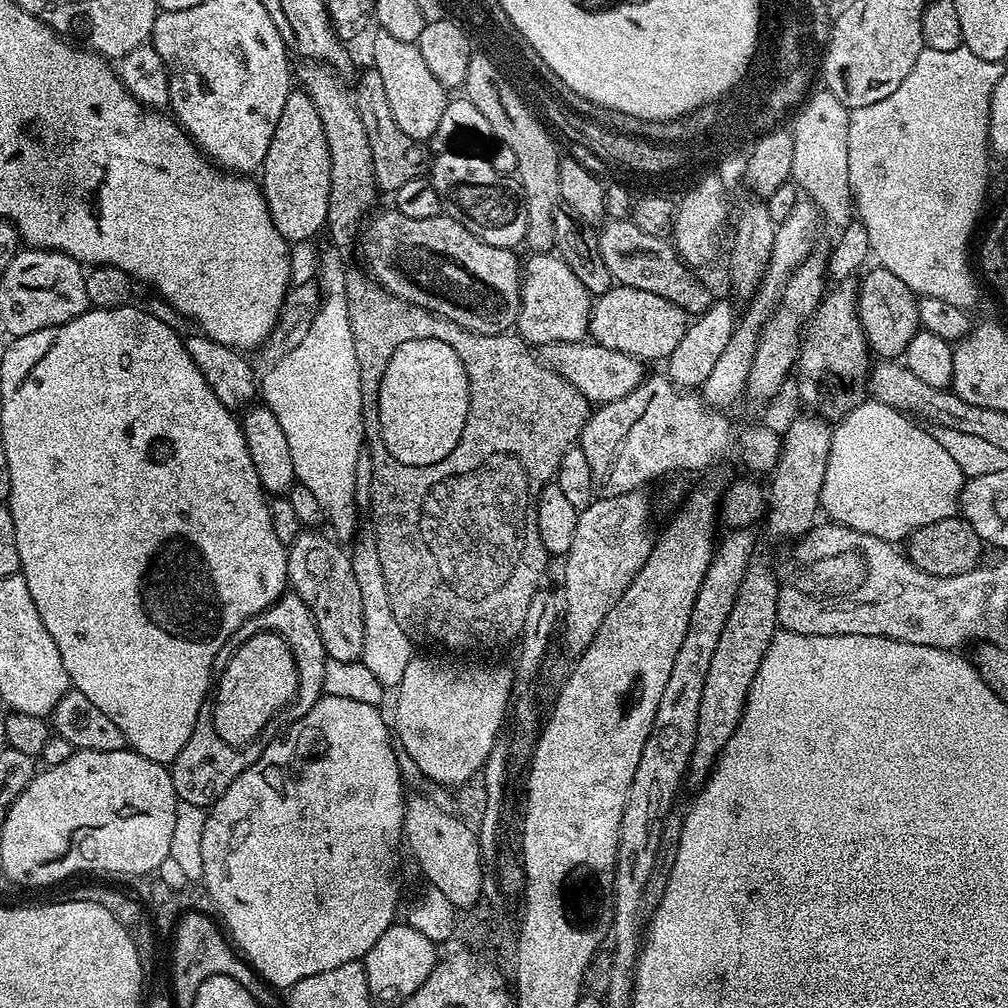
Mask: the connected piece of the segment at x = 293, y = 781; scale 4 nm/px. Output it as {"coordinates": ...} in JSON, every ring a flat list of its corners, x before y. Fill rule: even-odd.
{"coordinates":[[321,695,320,700,314,702,314,706,306,709,301,720,293,722,292,729,285,734,284,740,263,745,260,757,246,770,242,770,242,774,238,774,238,778,230,782,226,794,222,794,222,798,218,798,218,802,214,802,212,807,207,809,206,826,202,830,202,883,207,888,210,898,214,898,219,919,227,935,234,941,235,947,273,989,287,990,302,982,302,978,310,978,310,974,322,974,322,970,334,970,334,966,342,966,346,962,363,961,370,946,374,946,374,942,378,942,378,938,382,938,382,934,386,934,386,930,397,919,396,907,400,904,400,872,396,867,400,864,401,841,405,839,406,796,404,784,400,781,401,757,394,747,394,736,390,731,389,721,385,713,383,716,380,712,382,711,379,707,356,702,351,698],[384,804,392,804,392,820,384,816]]}

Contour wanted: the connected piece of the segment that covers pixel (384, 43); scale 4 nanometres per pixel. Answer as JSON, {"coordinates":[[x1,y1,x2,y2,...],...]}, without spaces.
{"coordinates":[[377,31,375,35,372,40,371,63,378,70,378,74,382,74,382,86,386,86,390,114,394,114,398,130,402,130,402,134,410,134,410,138,415,140,431,141,438,130,442,110,449,102,449,93,438,82,438,78,430,74,430,66,426,66,415,44,398,42,398,38,390,38,390,34,381,31]]}

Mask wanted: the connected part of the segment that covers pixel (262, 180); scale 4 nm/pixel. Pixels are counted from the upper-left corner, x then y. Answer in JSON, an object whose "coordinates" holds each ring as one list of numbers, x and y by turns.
{"coordinates":[[303,90,288,93,258,180,270,218,284,240,311,241,319,232,321,235,328,222,330,206,330,150,326,146,322,118,318,118,314,102]]}

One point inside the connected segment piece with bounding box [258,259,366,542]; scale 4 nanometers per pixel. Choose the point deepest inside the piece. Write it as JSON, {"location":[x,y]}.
{"location":[315,391]}

